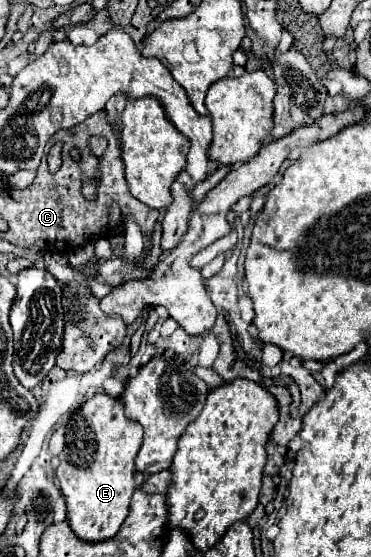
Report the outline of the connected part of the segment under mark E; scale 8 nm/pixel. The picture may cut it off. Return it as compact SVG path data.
M96 393L86 399L68 421L68 443L60 455L56 477L68 505L68 521L84 541L106 541L114 537L128 515L134 493L134 457L140 449L142 427L124 415L120 397Z

